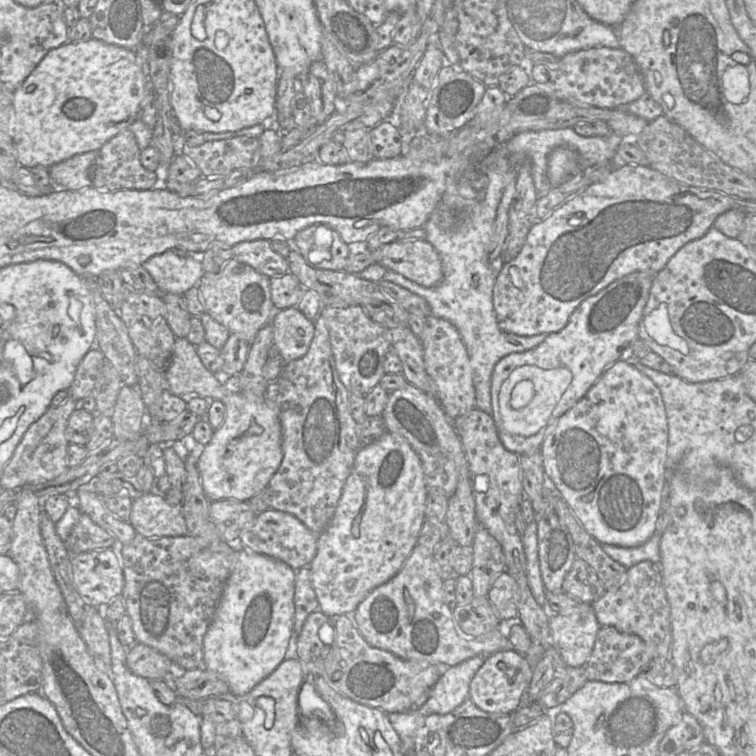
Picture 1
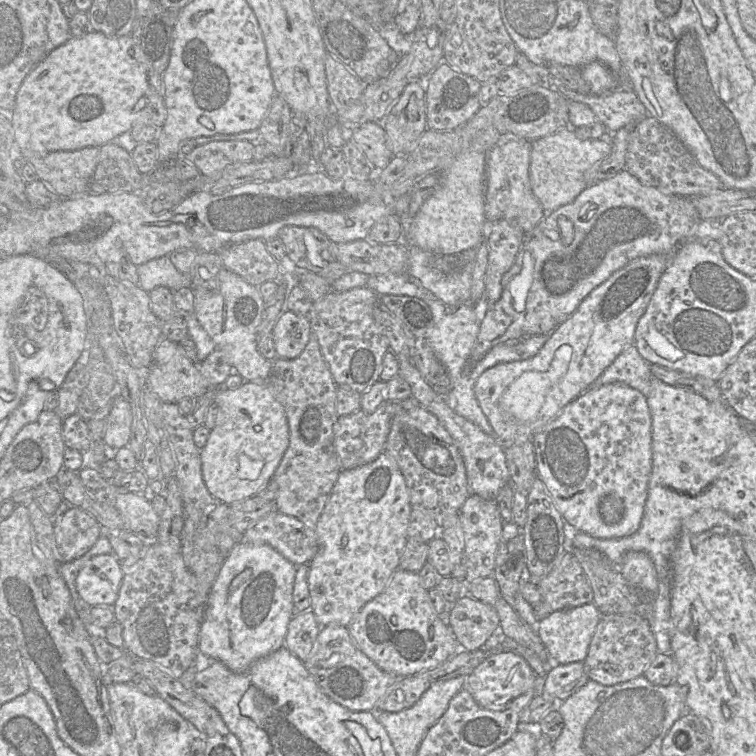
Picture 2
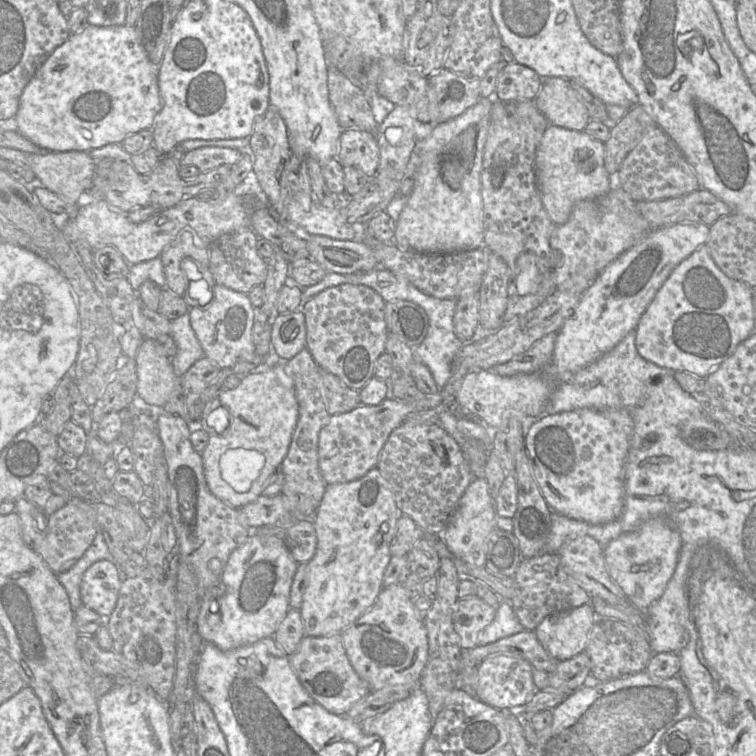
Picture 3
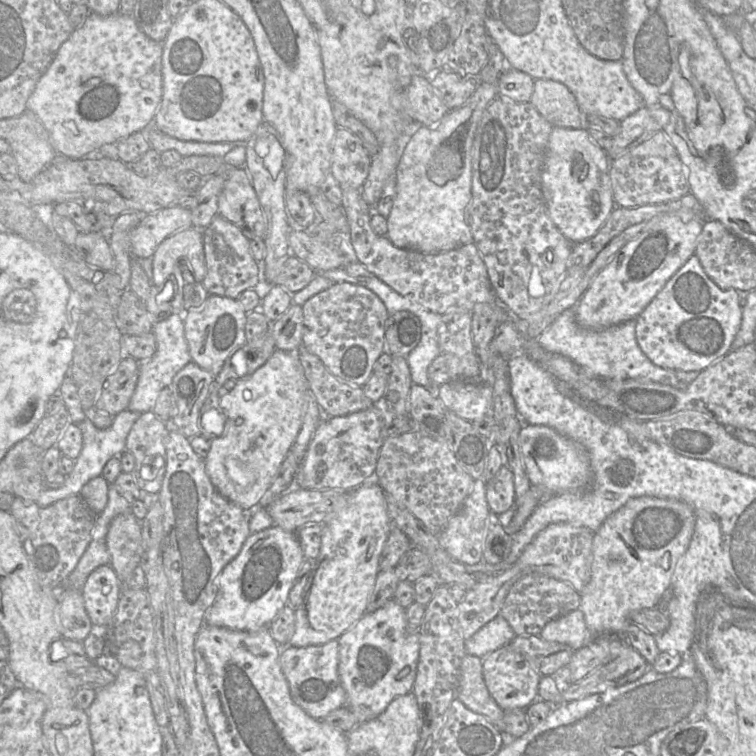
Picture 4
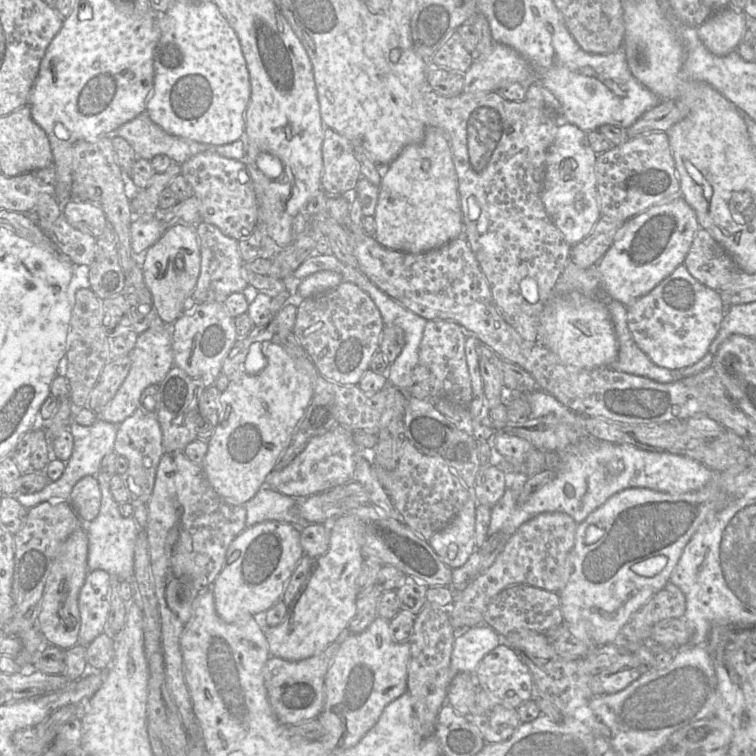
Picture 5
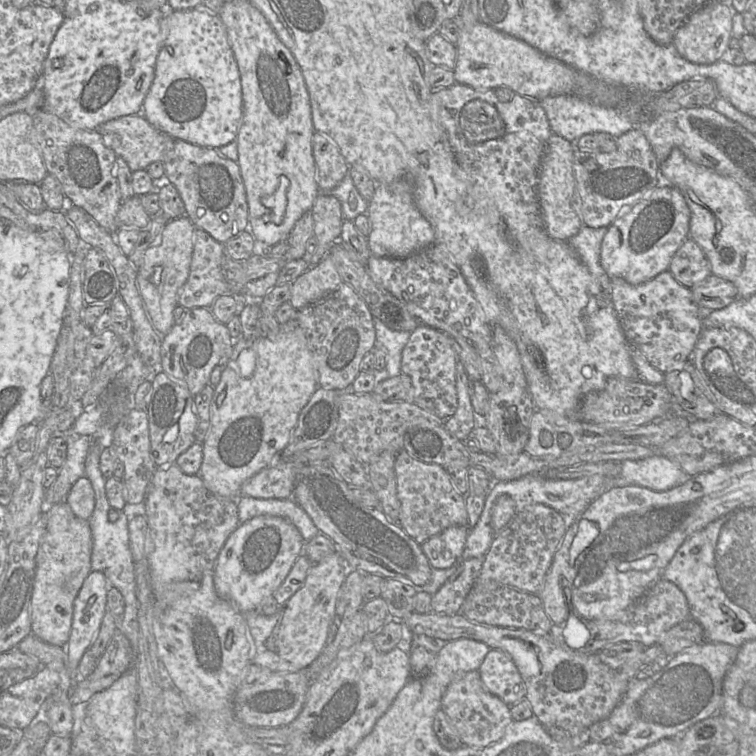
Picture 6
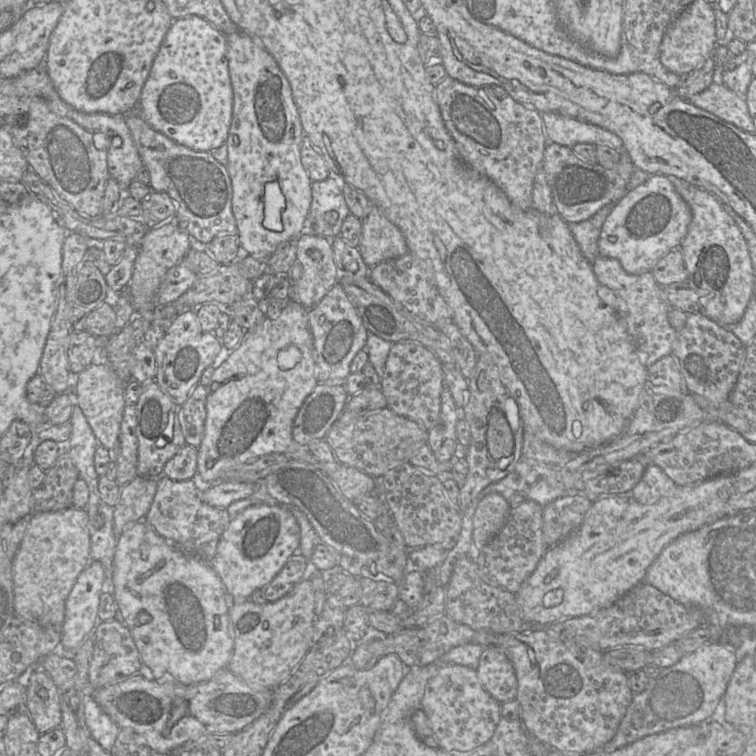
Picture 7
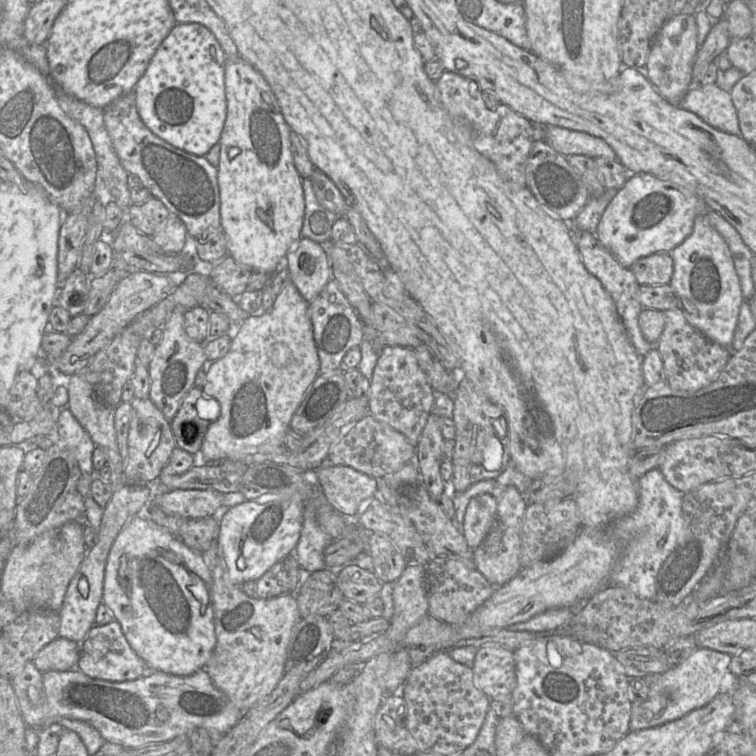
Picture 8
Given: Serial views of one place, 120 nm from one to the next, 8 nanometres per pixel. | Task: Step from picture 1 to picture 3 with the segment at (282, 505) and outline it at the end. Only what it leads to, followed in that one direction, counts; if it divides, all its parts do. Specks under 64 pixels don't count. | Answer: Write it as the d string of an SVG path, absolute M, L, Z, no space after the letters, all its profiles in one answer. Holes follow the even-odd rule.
M306 347L290 360L283 361L283 370L293 380L299 416L289 450L279 467L284 476L281 493L288 498L294 512L312 519L328 486L319 469L318 440L320 430L329 423L331 416L322 397L321 368Z

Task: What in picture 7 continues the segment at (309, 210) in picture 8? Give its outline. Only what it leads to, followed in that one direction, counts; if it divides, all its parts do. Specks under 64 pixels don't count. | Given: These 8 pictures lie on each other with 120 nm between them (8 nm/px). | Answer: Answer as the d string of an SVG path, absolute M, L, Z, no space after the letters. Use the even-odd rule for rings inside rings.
M338 175L312 183L312 204L307 219L307 232L334 240L350 210L343 189L348 185Z

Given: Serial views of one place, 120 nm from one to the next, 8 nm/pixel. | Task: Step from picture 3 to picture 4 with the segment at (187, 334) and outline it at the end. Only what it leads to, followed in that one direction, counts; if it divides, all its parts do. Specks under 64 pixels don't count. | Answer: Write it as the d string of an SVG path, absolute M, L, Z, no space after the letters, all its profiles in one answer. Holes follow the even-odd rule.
M172 314L167 319L154 324L151 332L155 337L156 350L151 357L139 361L138 379L127 409L138 413L152 411L160 391L169 386L173 377L192 361L184 335L182 316Z

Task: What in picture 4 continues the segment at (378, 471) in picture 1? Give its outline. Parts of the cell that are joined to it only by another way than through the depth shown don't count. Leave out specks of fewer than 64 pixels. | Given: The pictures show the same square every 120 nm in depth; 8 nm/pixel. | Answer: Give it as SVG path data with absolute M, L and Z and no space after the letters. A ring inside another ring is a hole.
M368 481L348 491L348 502L323 524L320 550L313 561L301 603L295 609L295 632L288 646L306 647L322 645L352 628L366 614L368 599L379 573L379 558L391 530L384 490L376 481Z

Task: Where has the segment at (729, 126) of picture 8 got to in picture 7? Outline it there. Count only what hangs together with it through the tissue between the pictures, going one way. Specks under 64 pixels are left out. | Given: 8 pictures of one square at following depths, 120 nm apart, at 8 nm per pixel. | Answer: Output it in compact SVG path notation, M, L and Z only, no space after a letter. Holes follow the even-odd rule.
M714 81L707 89L688 101L745 132L755 133L755 126L745 98L720 81Z

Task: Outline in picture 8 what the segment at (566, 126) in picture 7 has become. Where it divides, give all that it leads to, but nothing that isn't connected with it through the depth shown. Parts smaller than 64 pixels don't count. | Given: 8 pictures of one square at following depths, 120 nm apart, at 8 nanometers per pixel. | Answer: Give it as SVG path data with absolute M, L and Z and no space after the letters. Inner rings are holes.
M547 125L544 140L564 156L578 154L594 159L598 157L617 159L615 151L603 139L586 132Z

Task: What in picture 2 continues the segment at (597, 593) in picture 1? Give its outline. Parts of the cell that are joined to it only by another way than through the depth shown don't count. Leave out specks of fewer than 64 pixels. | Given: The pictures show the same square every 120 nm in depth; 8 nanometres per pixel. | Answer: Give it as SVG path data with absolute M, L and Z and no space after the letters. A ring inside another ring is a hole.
M572 552L565 553L561 561L537 585L541 600L531 604L537 621L554 611L593 602L590 581Z

